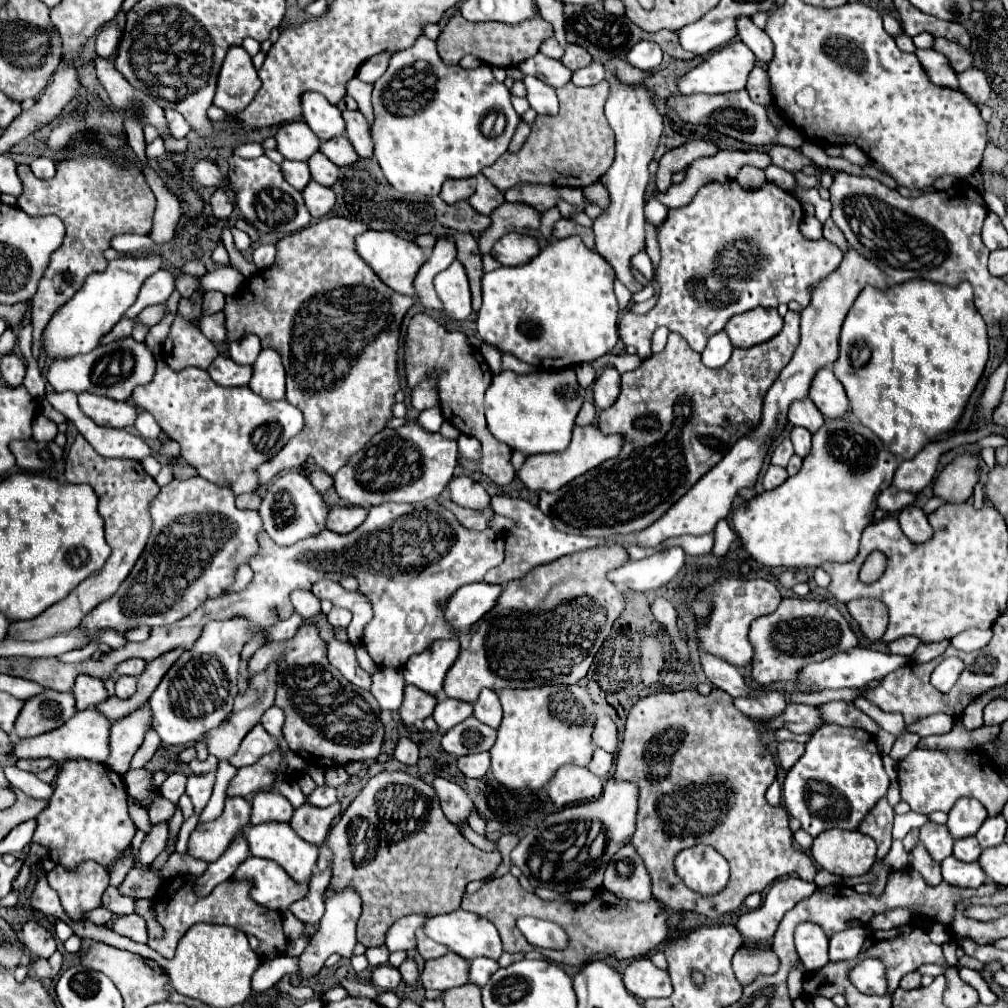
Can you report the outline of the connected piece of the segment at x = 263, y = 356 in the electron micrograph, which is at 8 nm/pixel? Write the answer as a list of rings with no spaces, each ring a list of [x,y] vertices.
[[[262,349],[254,367],[254,375],[250,379],[250,389],[264,397],[266,401],[278,401],[284,399],[284,367],[280,361],[280,355],[274,349]]]

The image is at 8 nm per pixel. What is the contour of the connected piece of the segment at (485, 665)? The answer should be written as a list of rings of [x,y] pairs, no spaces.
[[[608,543],[604,547],[538,565],[530,573],[526,573],[526,577],[510,581],[504,587],[496,607],[490,609],[468,631],[460,633],[458,641],[462,653],[446,673],[444,693],[452,699],[474,703],[480,695],[480,689],[484,687],[498,693],[504,687],[530,689],[540,685],[574,685],[576,681],[580,681],[588,673],[602,641],[610,635],[612,623],[624,611],[624,597],[606,579],[606,573],[616,569],[618,565],[624,565],[626,561],[628,553],[624,551],[624,547],[620,543]]]

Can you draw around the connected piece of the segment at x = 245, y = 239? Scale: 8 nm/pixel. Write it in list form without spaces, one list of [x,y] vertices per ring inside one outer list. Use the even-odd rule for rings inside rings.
[[[232,227],[232,235],[234,235],[234,247],[236,247],[236,251],[246,251],[252,245],[250,237],[246,233],[242,233],[242,231],[238,231],[236,227]]]

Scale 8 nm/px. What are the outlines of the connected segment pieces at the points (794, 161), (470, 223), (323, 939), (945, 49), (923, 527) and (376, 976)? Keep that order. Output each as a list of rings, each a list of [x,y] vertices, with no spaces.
[[[774,145],[770,149],[770,159],[774,165],[786,169],[786,171],[800,171],[806,165],[812,165],[812,161],[808,157],[804,157],[798,149],[792,147],[782,147],[782,145]]]
[[[432,197],[430,203],[436,209],[438,223],[448,227],[448,229],[454,229],[460,233],[472,233],[472,235],[478,233],[480,235],[490,227],[490,217],[480,215],[476,209],[472,209],[468,205],[468,201],[458,201],[458,203],[448,205],[440,197]]]
[[[344,887],[340,891],[334,891],[332,895],[326,897],[326,913],[322,915],[318,931],[310,937],[304,953],[300,955],[300,977],[314,977],[322,969],[324,961],[332,955],[338,953],[340,957],[352,957],[352,949],[356,945],[356,923],[362,913],[362,899],[354,887]]]
[[[940,37],[940,39],[934,41],[932,49],[938,51],[938,53],[942,53],[942,55],[948,59],[950,67],[952,67],[956,73],[962,73],[964,69],[968,69],[968,67],[972,65],[972,55],[970,55],[970,51],[960,49],[960,45],[954,45],[952,41],[946,41],[946,39]]]
[[[910,505],[910,507],[902,509],[898,521],[900,521],[900,527],[902,527],[904,535],[910,537],[912,543],[918,543],[918,545],[926,543],[934,535],[924,511],[920,507],[916,507],[916,505]]]
[[[380,965],[380,967],[374,967],[374,971],[372,971],[372,983],[380,989],[392,991],[398,987],[400,981],[402,981],[400,971],[390,967],[390,965]]]

